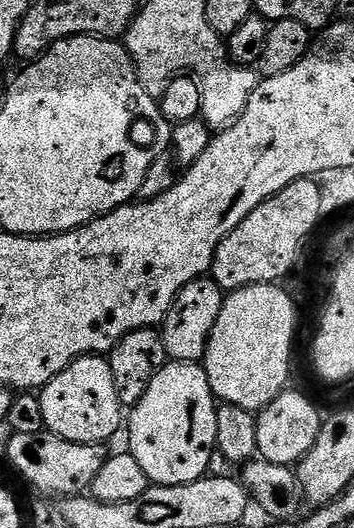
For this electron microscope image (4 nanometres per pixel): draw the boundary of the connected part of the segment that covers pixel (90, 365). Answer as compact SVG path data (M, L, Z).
M99 354L77 358L41 389L38 398L44 429L69 442L106 445L125 424L125 408L117 398L111 361Z

